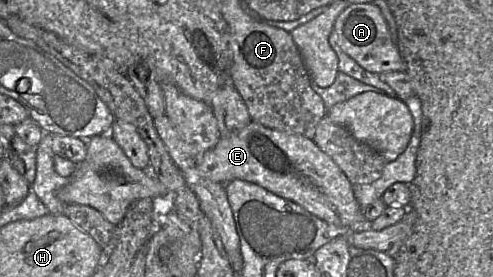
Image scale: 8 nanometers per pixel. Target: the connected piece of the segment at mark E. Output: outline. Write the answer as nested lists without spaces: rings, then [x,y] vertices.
[[[252,120],[245,127],[221,137],[215,147],[197,156],[196,161],[198,173],[211,181],[228,183],[234,179],[241,179],[256,183],[280,197],[297,203],[330,224],[352,231],[368,226],[363,209],[355,198],[353,184],[314,140],[302,135],[271,129]]]

